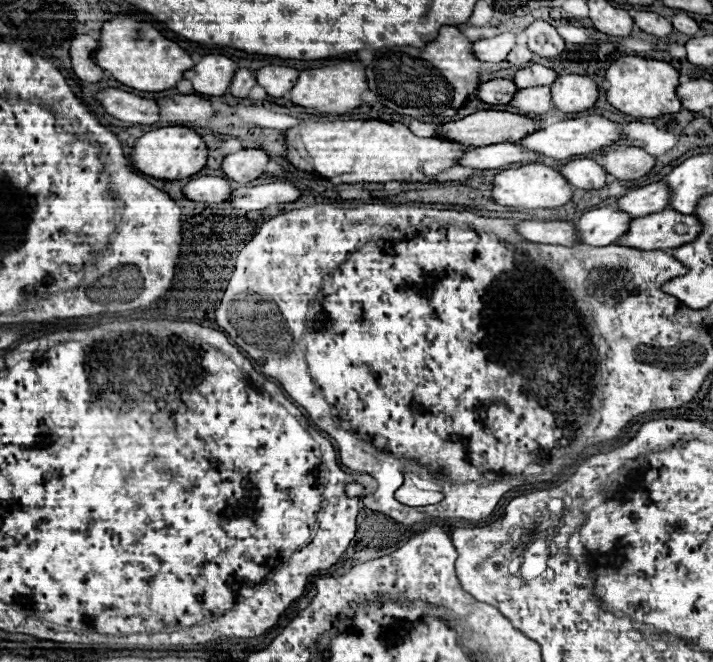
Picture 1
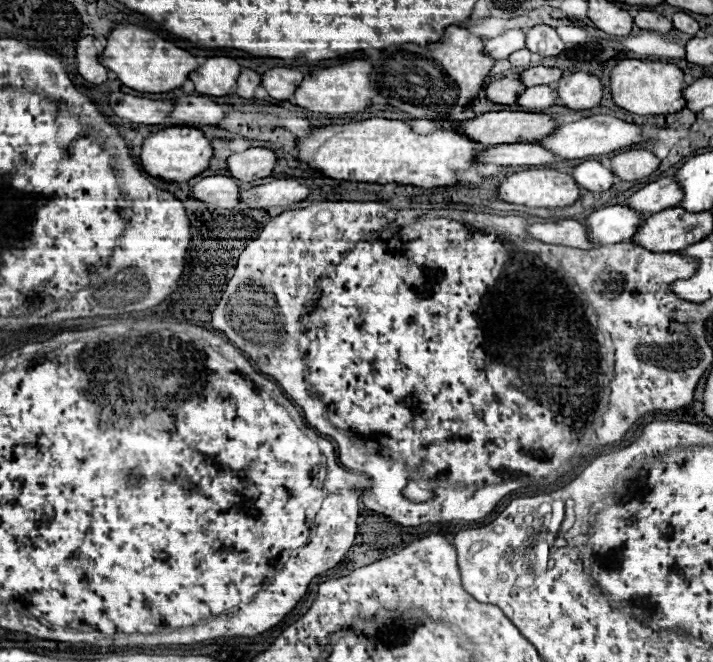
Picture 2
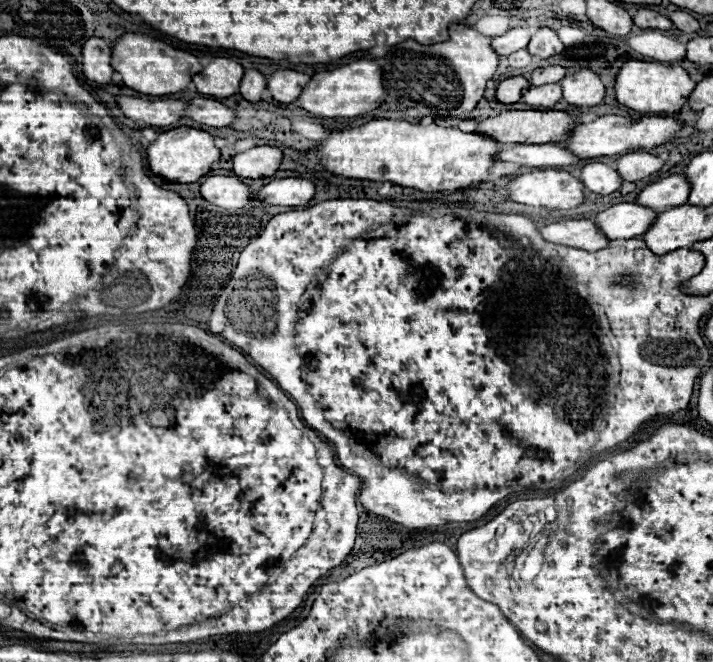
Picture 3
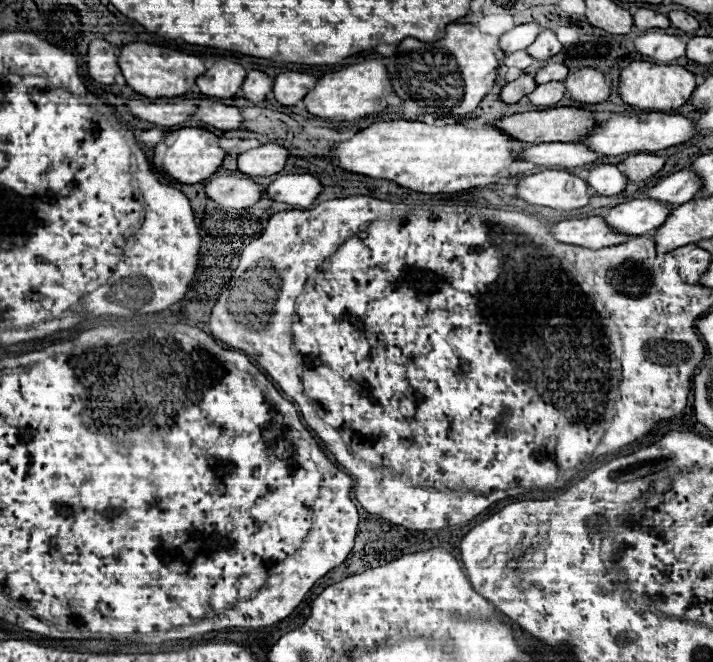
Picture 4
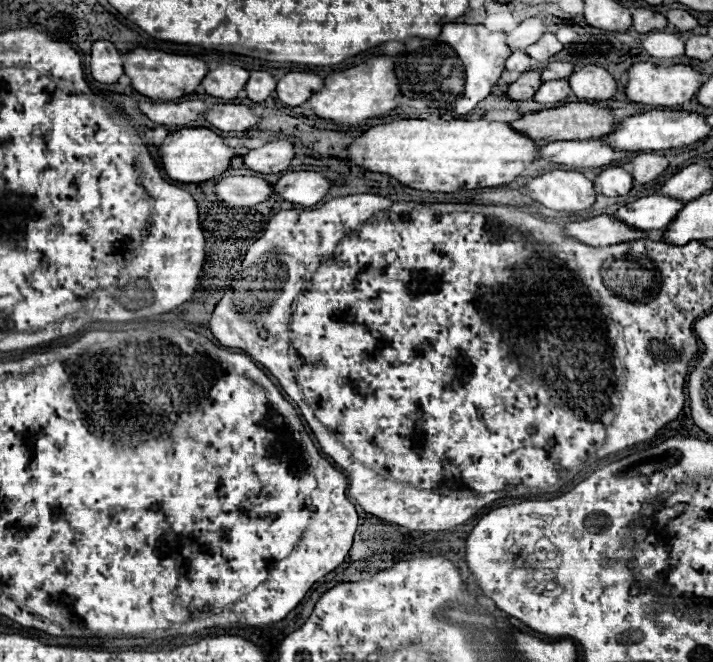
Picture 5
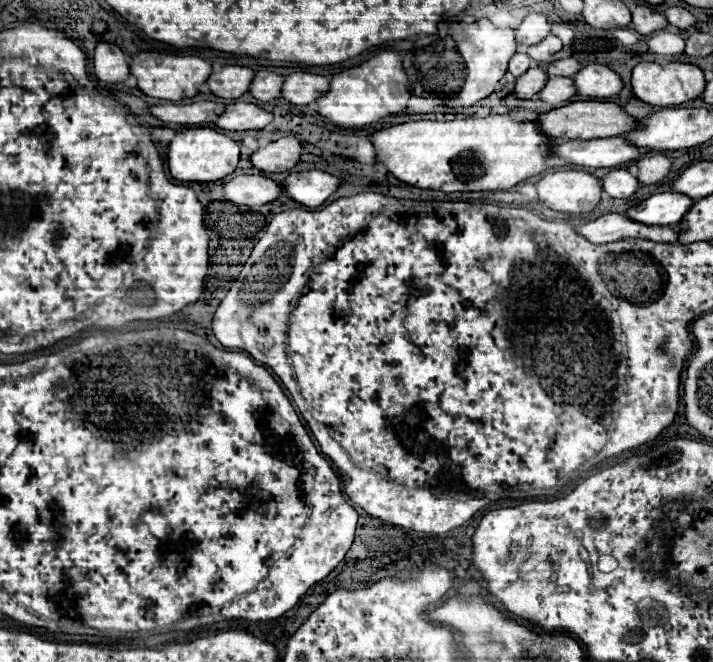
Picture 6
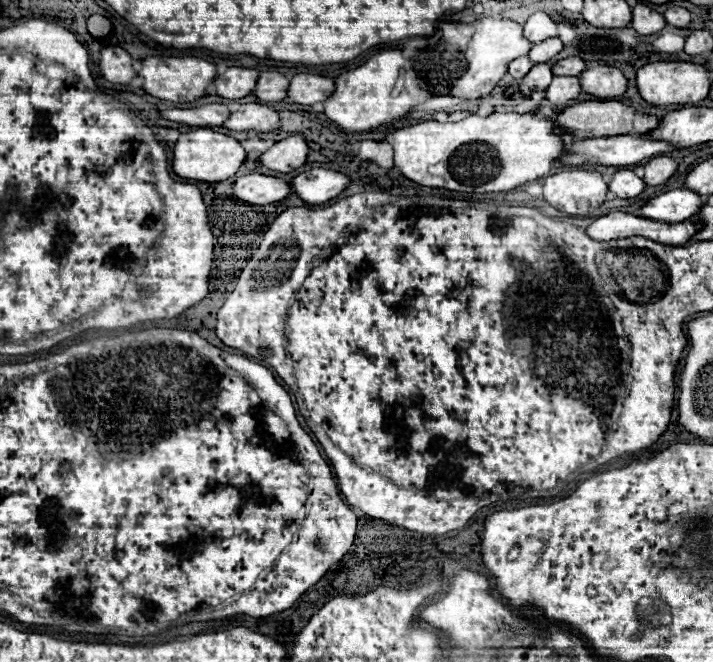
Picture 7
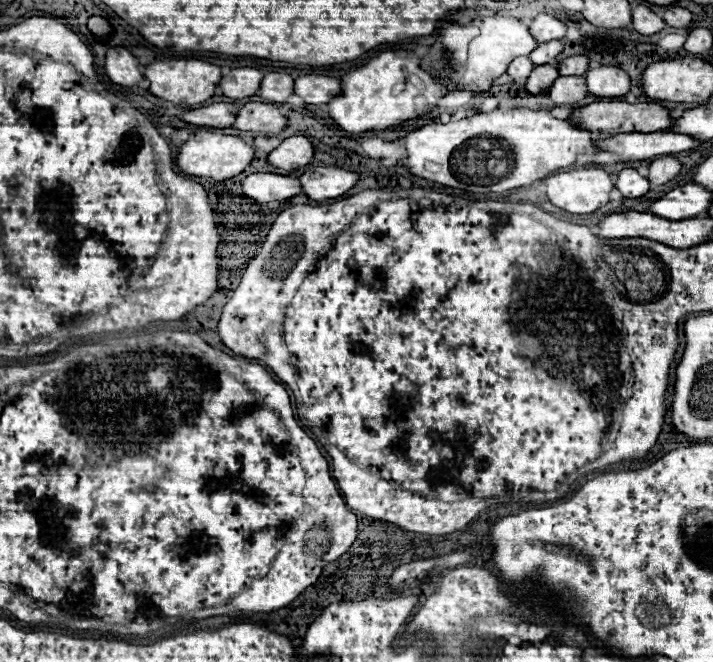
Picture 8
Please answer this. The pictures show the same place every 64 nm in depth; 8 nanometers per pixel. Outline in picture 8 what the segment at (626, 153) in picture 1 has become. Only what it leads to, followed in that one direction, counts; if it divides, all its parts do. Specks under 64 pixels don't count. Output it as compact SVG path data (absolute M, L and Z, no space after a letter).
M670 156L658 158L650 164L648 180L650 180L650 184L660 186L660 184L666 184L666 182L674 180L680 174L680 170L682 170L682 164L676 158L670 158Z

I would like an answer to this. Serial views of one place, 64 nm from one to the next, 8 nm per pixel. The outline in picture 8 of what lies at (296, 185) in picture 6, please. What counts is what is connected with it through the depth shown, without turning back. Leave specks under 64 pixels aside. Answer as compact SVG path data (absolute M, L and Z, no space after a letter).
M312 168L306 170L300 176L300 182L304 186L304 194L316 202L328 200L328 198L338 198L346 194L356 182L358 174L344 170L344 168Z

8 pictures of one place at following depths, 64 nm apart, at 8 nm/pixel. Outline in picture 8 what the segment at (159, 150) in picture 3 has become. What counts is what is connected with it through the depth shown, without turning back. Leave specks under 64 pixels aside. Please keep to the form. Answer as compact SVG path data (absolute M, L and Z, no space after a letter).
M200 130L198 134L190 136L190 140L184 142L178 154L178 166L182 174L190 176L208 176L212 180L228 180L232 176L238 176L244 172L250 162L254 160L254 148L244 142L240 136L226 136L226 134L214 134Z

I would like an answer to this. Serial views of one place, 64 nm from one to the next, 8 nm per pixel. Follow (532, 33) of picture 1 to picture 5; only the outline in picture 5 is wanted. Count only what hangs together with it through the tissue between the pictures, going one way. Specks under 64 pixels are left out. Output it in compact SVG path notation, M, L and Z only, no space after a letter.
M546 32L546 34L536 42L536 44L532 44L532 46L526 48L528 56L532 56L532 58L538 60L538 62L548 60L550 56L558 54L560 50L562 50L562 44L560 44L560 42L556 40L556 36L550 34L550 32Z

